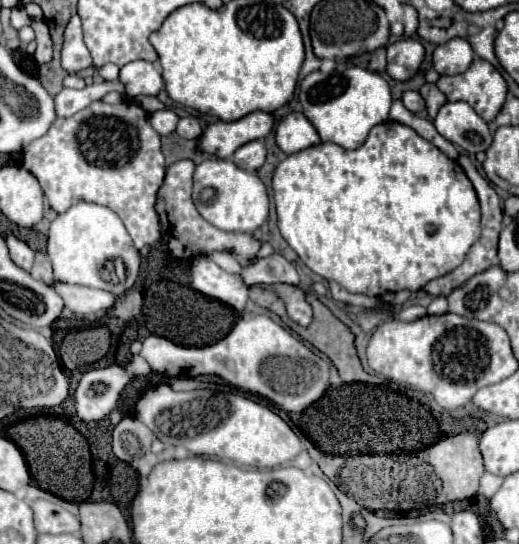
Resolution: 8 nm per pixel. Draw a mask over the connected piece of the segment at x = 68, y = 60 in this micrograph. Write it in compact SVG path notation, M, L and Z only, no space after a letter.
M72 16L72 22L70 22L68 34L66 34L66 46L62 50L62 68L68 70L70 74L74 74L74 72L80 72L90 66L92 66L92 60L90 60L90 52L84 44L80 16Z

